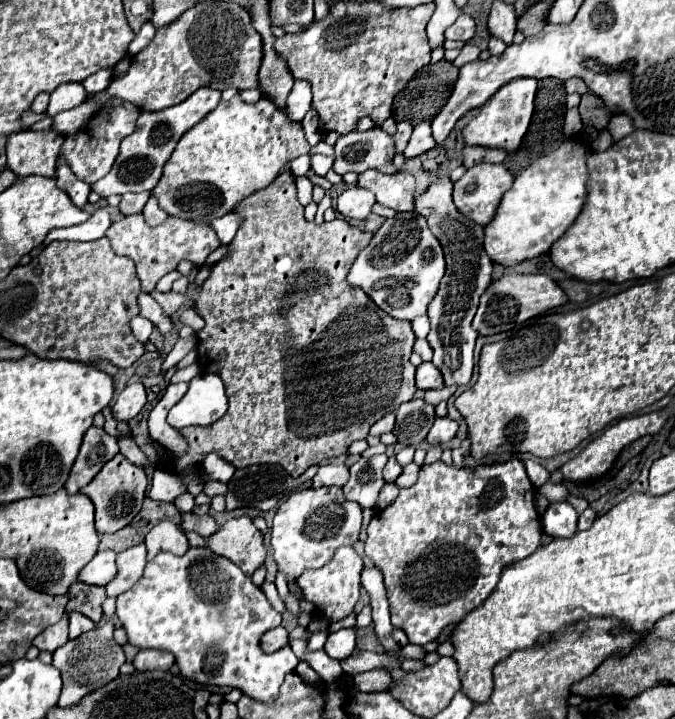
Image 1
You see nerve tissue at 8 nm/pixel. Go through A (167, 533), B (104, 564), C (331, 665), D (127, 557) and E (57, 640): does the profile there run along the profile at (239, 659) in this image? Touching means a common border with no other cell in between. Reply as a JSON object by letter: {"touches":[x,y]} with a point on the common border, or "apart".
{"A":{"touches":[169,551]},"B":"apart","C":{"touches":[295,655]},"D":{"touches":[135,582]},"E":"apart"}

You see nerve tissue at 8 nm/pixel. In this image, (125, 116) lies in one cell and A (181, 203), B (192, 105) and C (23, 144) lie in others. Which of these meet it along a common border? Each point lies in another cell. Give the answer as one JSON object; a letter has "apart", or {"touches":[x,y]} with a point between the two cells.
{"A":"apart","B":{"touches":[118,150]},"C":{"touches":[62,145]}}

